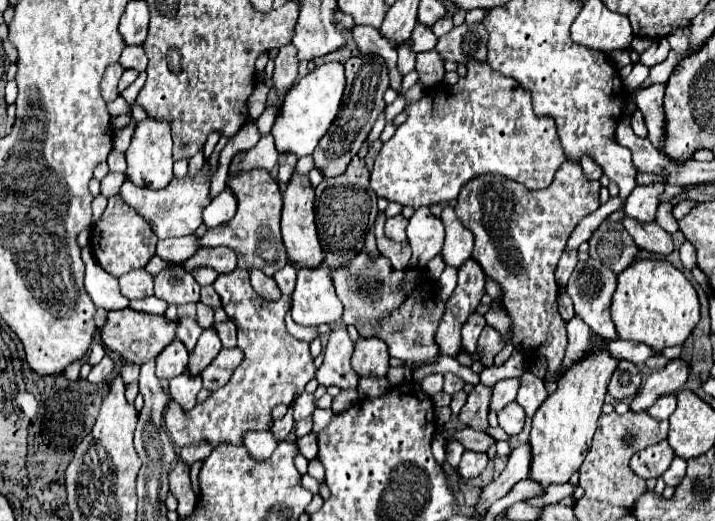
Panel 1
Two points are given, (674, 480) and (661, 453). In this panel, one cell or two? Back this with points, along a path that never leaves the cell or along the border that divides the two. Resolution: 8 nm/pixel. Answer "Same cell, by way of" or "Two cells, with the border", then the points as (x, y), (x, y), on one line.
Two cells, with the border (661, 478), (661, 475), (663, 475), (663, 473), (671, 466), (671, 463), (673, 462), (673, 459), (676, 456)

